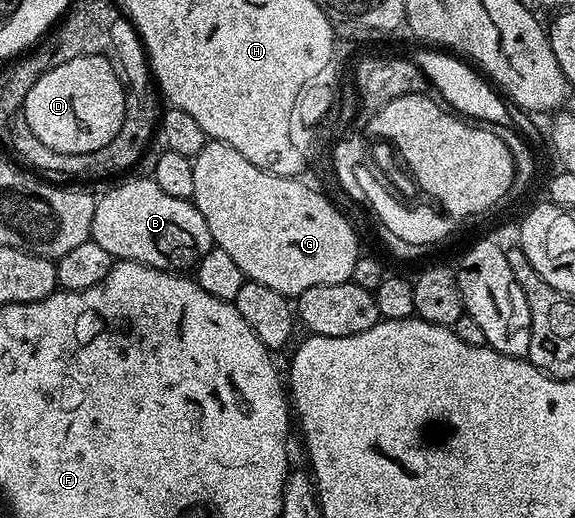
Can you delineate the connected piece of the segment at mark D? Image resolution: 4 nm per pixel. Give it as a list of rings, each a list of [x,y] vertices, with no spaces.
[[[84,56],[76,57],[75,60],[65,61],[64,65],[56,65],[32,89],[24,101],[24,116],[27,118],[28,126],[40,141],[54,149],[57,153],[92,153],[103,145],[108,145],[116,133],[120,133],[120,125],[124,121],[124,101],[126,94],[120,85],[120,77],[112,69],[112,65],[104,57]]]

